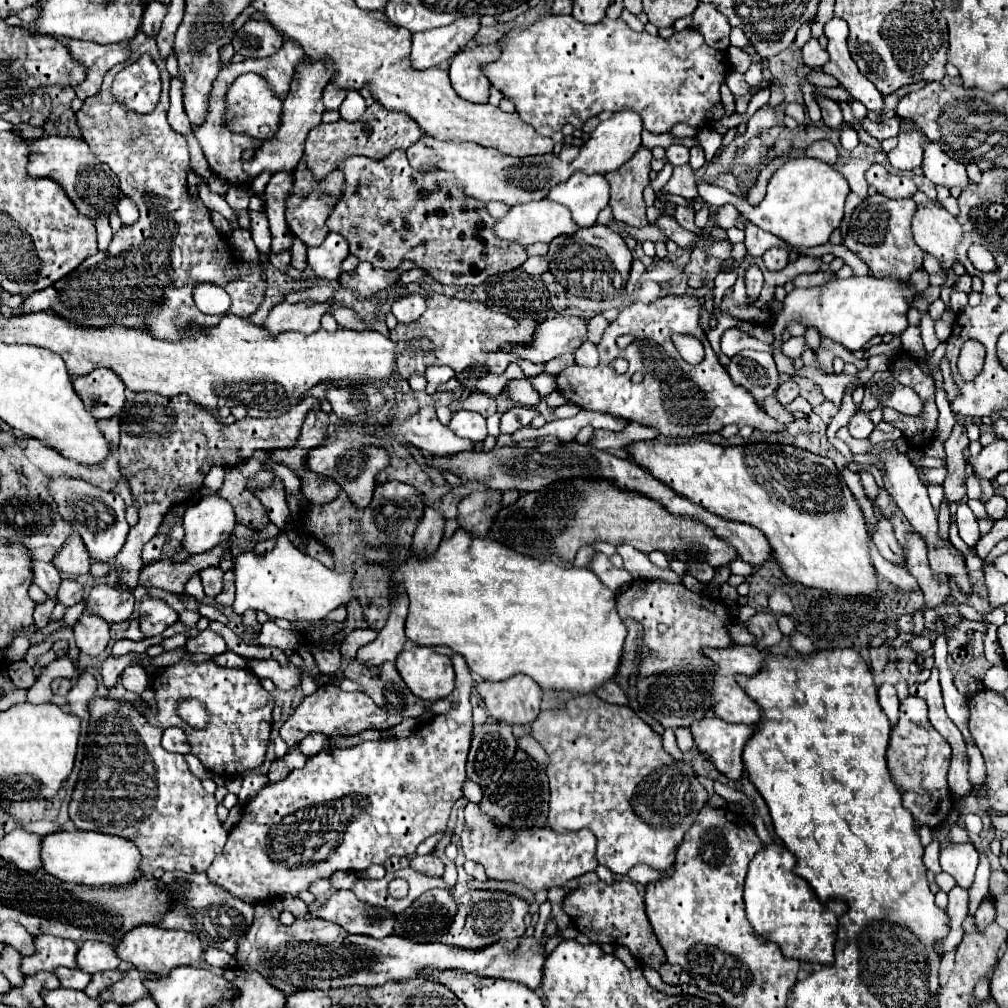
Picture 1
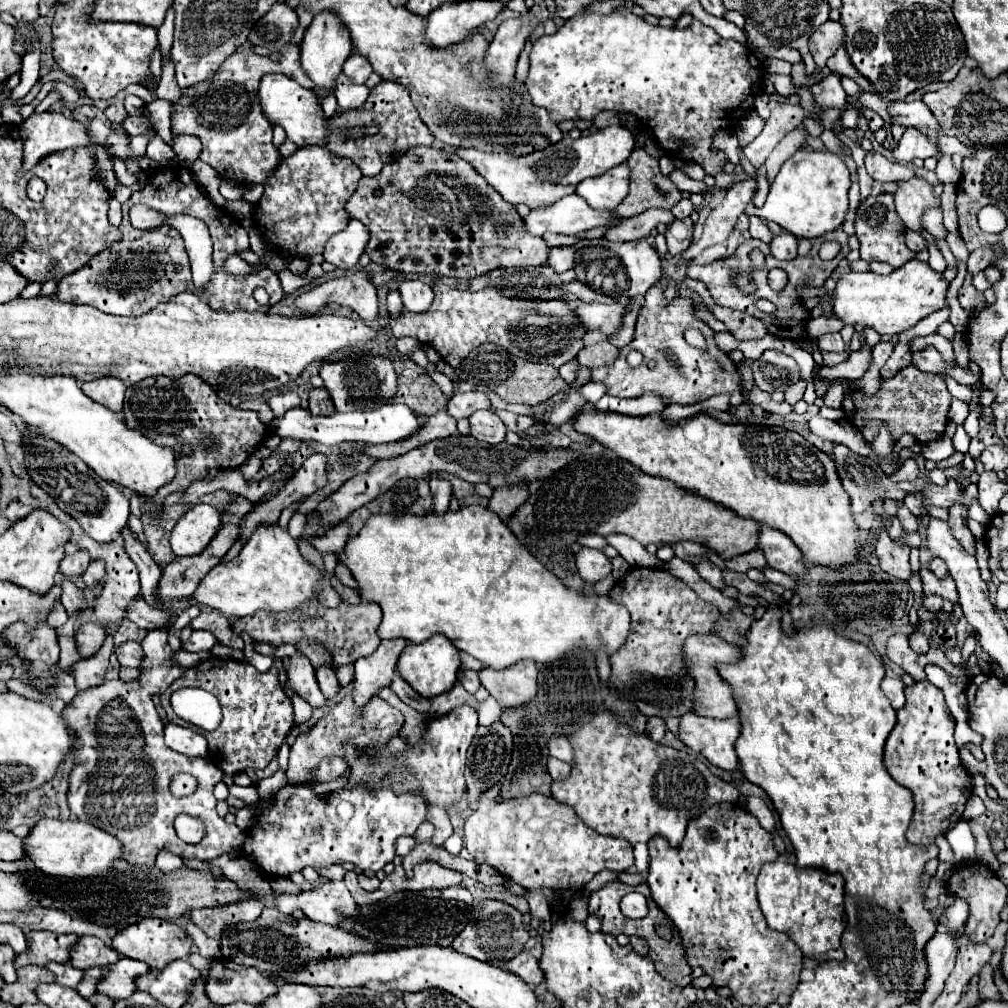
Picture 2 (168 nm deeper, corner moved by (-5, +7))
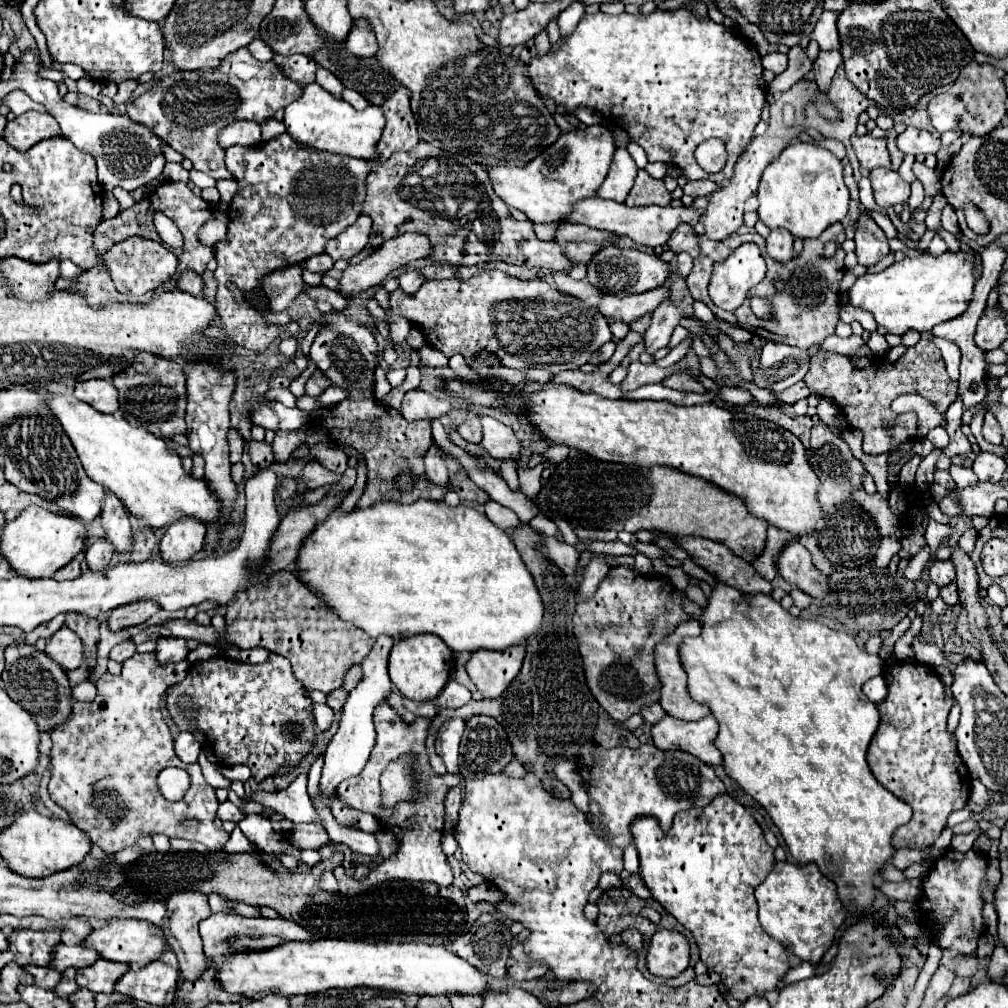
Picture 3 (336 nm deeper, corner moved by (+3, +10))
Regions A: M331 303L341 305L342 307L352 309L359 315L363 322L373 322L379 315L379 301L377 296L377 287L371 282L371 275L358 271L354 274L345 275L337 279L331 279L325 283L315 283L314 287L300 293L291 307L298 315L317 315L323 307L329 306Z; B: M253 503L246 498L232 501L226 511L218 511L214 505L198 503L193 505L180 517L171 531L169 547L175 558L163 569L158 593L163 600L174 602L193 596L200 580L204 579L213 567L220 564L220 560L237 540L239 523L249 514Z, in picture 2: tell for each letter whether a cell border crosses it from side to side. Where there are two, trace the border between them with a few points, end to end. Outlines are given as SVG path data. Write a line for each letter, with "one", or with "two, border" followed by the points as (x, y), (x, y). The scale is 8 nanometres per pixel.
A: one
B: two, border (221, 512), (219, 530), (202, 550), (193, 555), (175, 556)

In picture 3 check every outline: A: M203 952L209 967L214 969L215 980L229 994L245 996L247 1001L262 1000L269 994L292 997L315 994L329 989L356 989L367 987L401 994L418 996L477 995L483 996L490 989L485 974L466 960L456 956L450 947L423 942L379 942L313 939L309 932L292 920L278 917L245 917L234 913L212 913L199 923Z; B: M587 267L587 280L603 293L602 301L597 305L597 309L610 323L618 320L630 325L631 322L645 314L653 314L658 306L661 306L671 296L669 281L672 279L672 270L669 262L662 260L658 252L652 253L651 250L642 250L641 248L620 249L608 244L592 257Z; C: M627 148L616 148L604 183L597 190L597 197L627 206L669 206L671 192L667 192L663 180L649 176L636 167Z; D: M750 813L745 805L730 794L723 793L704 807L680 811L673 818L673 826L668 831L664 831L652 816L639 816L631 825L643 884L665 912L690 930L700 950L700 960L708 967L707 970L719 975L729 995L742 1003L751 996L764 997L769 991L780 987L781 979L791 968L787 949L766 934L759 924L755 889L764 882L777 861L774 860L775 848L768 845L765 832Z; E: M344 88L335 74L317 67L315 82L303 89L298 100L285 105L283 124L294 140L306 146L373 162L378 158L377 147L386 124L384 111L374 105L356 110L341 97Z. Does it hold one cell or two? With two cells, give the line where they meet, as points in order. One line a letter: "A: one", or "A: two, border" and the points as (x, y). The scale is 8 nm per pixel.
A: two, border (312, 938), (308, 941), (289, 940), (267, 950), (238, 951), (208, 961)
B: two, border (668, 283), (665, 282), (641, 293), (622, 296), (603, 295)
C: two, border (639, 169), (636, 172), (632, 187), (625, 197), (625, 202)
D: one
E: two, border (315, 80), (326, 91), (335, 97), (340, 97)

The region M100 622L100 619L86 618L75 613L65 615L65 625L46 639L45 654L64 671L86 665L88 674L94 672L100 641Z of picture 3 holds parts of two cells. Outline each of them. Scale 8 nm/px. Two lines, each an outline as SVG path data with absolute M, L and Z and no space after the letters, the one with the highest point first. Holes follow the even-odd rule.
M69 613L65 615L65 625L80 637L83 645L84 662L87 673L94 672L97 662L97 647L100 641L100 619Z
M66 625L46 639L44 652L64 671L76 670L85 665L82 640Z

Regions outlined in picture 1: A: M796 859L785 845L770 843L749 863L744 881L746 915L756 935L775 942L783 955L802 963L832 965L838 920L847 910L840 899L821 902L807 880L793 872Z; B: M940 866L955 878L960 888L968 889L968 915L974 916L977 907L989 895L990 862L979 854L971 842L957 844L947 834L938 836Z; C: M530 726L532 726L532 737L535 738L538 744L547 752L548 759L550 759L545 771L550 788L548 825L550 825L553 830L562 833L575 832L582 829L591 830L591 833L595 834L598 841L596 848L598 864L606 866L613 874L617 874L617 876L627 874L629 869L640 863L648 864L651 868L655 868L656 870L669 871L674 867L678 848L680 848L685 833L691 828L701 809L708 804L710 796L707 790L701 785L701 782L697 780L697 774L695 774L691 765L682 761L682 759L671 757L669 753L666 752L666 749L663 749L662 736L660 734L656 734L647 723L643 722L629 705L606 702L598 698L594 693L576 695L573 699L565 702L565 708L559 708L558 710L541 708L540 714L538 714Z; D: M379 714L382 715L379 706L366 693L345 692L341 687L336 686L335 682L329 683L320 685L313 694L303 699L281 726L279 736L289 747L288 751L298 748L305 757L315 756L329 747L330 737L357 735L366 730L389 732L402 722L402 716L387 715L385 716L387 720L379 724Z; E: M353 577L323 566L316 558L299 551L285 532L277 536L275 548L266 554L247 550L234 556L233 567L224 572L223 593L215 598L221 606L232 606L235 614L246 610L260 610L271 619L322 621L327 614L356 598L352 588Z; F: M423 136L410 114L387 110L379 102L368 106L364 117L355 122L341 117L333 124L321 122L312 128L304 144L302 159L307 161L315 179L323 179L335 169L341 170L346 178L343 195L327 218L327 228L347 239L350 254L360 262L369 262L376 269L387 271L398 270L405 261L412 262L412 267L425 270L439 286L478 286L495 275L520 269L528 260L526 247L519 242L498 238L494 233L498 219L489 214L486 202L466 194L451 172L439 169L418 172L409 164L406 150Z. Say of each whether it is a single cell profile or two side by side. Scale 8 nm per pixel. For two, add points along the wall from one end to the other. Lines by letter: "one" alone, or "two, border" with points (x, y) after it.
A: one
B: two, border (981, 854), (977, 858), (972, 884), (968, 889)
C: one
D: two, border (328, 738), (323, 734), (311, 732), (297, 747)
E: two, border (232, 569), (234, 587), (232, 605)
F: two, border (405, 151), (394, 149), (380, 159), (362, 155), (347, 156), (338, 168)

